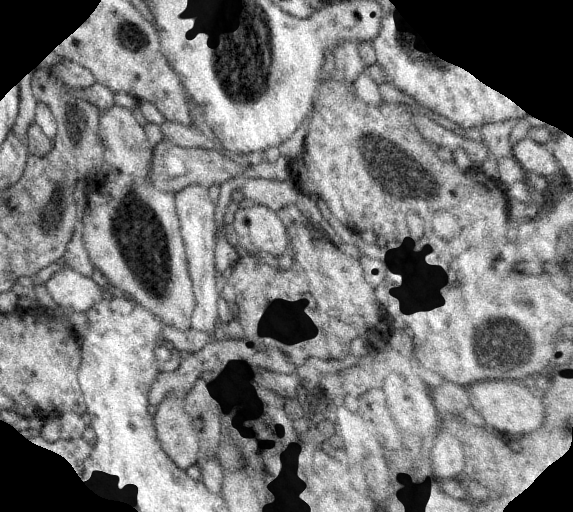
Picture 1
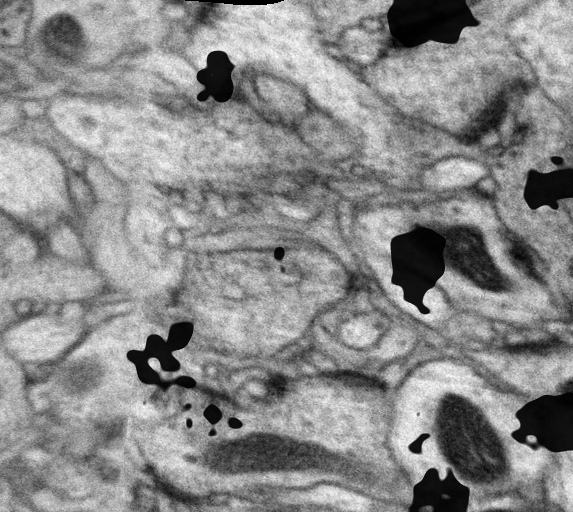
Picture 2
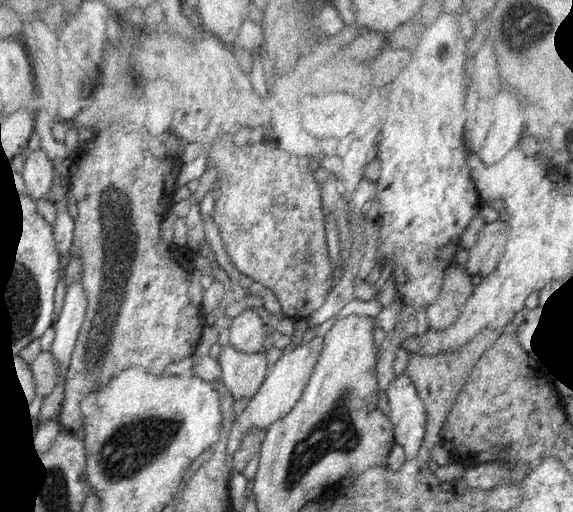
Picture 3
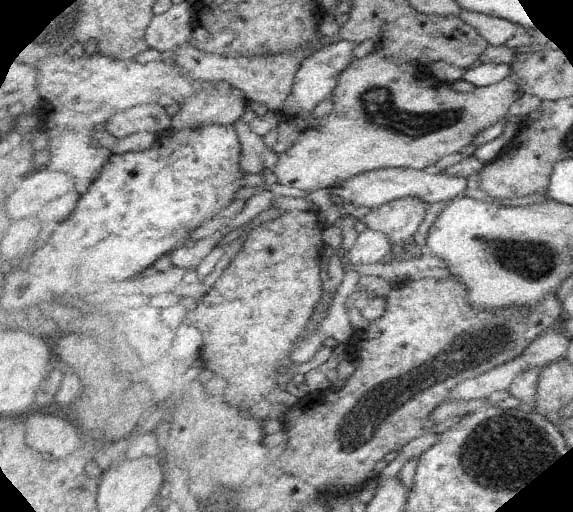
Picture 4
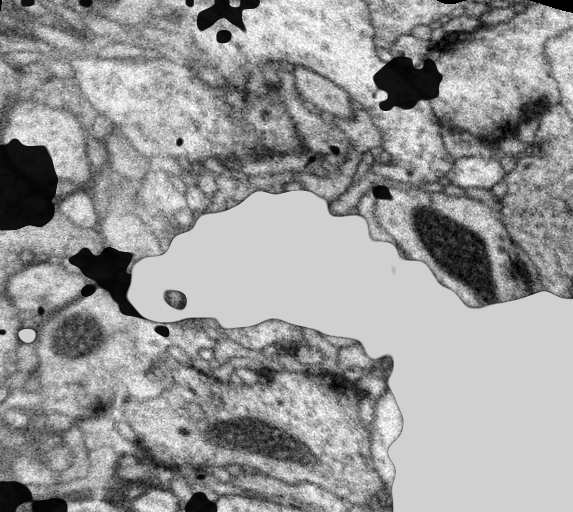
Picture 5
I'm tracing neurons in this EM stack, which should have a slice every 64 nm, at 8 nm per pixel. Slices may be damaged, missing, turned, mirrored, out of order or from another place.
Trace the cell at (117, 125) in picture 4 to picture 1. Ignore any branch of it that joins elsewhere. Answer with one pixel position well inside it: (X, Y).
(176, 435)

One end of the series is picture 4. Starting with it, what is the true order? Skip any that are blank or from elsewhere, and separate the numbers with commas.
4, 3, 2, 5, 1

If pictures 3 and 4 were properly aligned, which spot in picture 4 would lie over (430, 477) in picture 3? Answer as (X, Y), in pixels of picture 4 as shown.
(352, 15)

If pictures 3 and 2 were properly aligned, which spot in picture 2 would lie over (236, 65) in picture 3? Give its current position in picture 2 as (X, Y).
(99, 330)

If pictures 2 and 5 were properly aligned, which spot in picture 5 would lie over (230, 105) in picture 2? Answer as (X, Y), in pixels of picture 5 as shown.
(264, 86)

